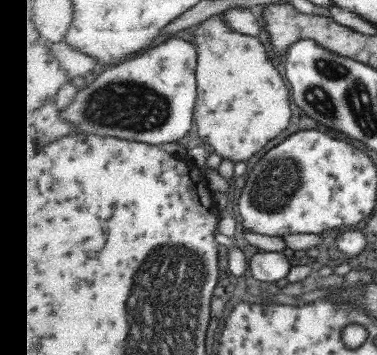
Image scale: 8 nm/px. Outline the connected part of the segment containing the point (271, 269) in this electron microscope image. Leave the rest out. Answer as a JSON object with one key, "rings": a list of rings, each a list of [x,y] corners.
{"rings":[[[258,252],[249,261],[251,275],[271,286],[291,272],[292,265],[283,252]]]}

